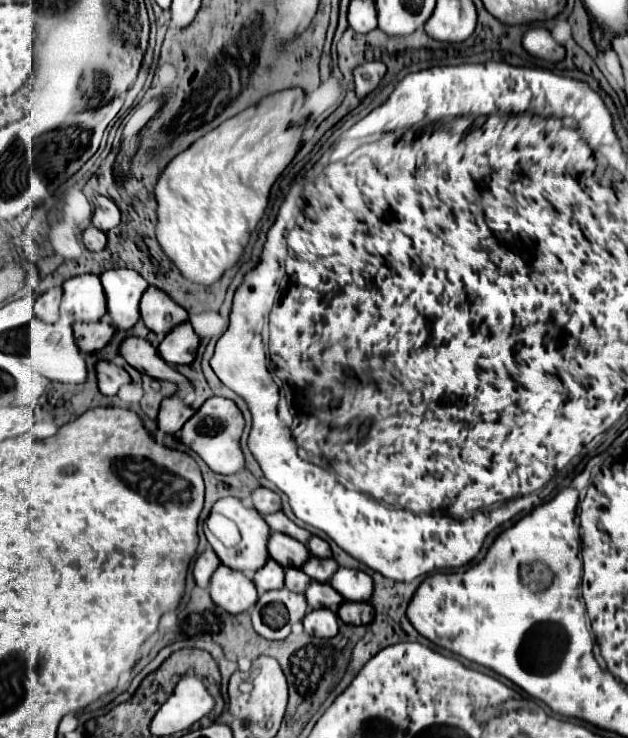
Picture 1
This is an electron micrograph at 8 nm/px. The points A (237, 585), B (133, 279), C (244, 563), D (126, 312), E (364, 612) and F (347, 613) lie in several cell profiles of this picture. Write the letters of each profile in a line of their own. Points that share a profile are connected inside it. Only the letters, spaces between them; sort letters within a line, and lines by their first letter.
A
B D
C
E F

